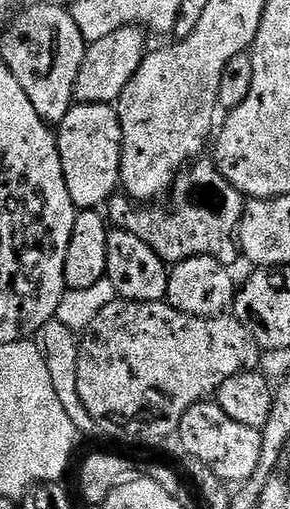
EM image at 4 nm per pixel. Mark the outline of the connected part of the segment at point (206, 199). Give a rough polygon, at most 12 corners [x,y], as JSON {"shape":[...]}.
{"shape":[[200,158],[179,173],[168,208],[116,194],[114,227],[168,265],[240,259],[245,197]]}

